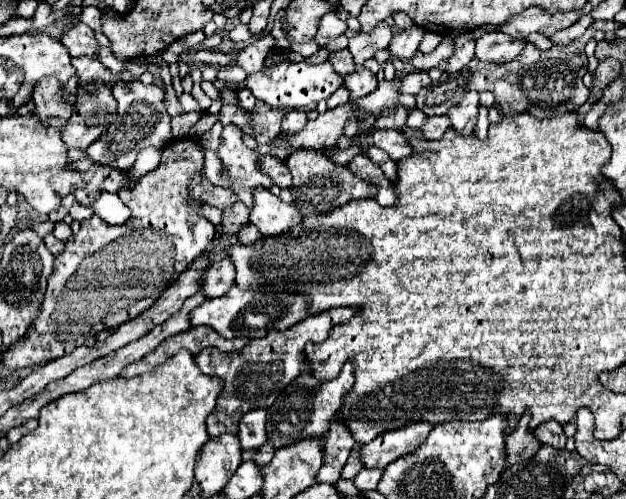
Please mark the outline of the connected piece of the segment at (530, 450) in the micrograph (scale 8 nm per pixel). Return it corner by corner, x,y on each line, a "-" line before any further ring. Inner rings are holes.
525,412
525,416
521,416
521,420
517,422
515,430
509,436
505,436
505,454
507,454
505,468
519,464
519,462
527,462
537,454
541,444
537,444
535,434
527,430
529,420
531,416
529,412

